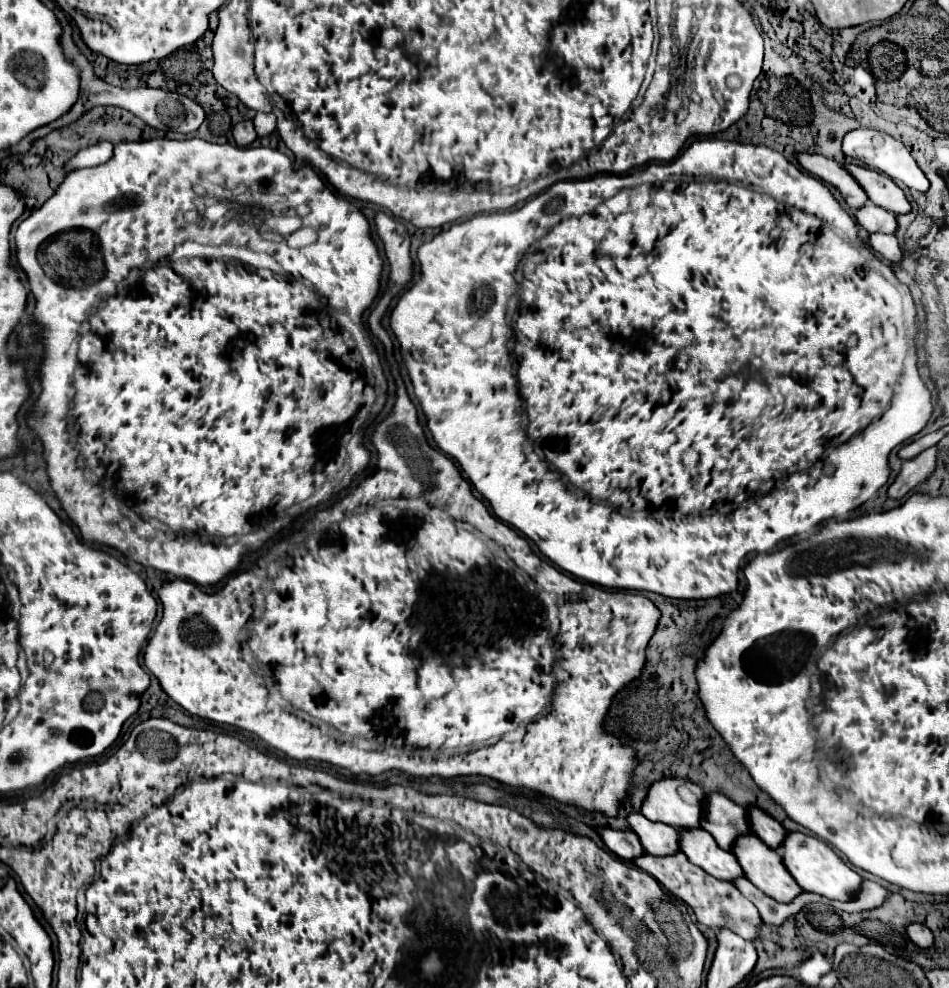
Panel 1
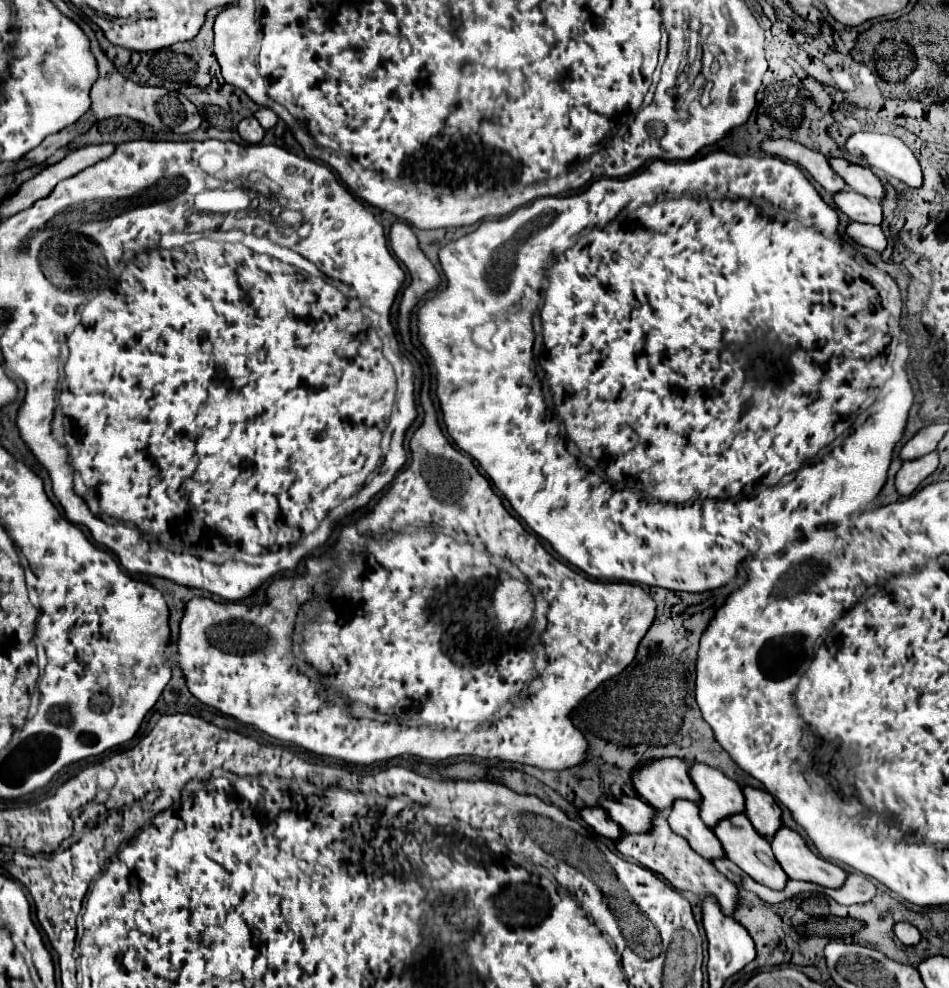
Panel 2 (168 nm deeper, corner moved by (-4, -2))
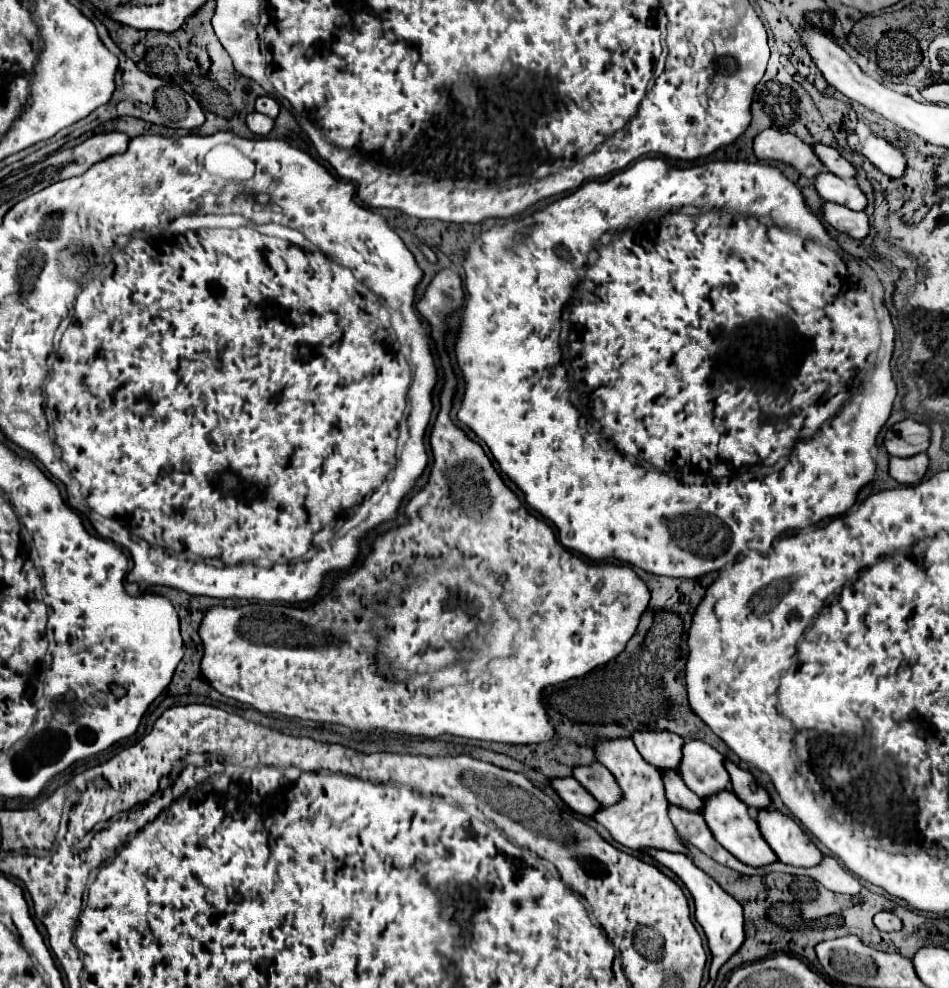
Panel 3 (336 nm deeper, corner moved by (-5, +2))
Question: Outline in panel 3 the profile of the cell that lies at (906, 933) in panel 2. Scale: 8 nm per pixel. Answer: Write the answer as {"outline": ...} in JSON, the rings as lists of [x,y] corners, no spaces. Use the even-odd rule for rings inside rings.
{"outline":[[[876,913],[874,915],[874,925],[880,929],[880,931],[898,931],[902,927],[900,919],[894,915],[894,913]]]}

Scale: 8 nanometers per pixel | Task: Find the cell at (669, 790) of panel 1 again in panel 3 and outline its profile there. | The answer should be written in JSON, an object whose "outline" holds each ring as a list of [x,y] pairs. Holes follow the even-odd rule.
{"outline":[[[636,731],[636,735],[632,735],[632,741],[636,743],[636,749],[642,753],[642,757],[658,771],[678,771],[684,745],[684,739],[680,739],[680,735],[670,731]]]}

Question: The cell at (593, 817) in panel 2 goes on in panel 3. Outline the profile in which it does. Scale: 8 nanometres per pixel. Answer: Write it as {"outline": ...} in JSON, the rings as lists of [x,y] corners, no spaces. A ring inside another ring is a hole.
{"outline":[[[560,777],[550,779],[550,787],[560,795],[560,799],[576,813],[594,815],[600,809],[600,803],[592,799],[592,795],[574,779],[574,777]]]}

